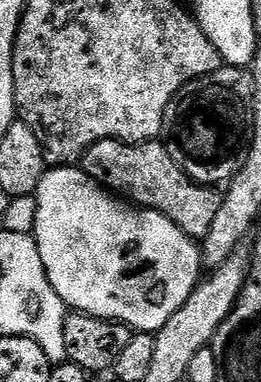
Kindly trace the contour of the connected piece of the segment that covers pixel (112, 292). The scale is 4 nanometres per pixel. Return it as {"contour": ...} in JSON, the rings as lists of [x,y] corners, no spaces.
{"contour":[[[56,165],[56,168],[45,170],[42,181],[36,190],[38,201],[38,217],[36,218],[36,229],[34,238],[38,245],[38,251],[42,253],[42,263],[46,265],[46,273],[50,277],[50,283],[64,301],[65,308],[72,311],[84,311],[87,315],[102,317],[103,319],[116,319],[120,323],[127,323],[129,327],[140,333],[155,333],[182,309],[182,305],[190,297],[190,293],[196,290],[201,282],[202,274],[202,251],[197,240],[187,235],[177,223],[167,219],[160,211],[149,211],[139,205],[133,205],[123,198],[117,197],[109,191],[104,184],[93,178],[88,171],[76,165]]]}

